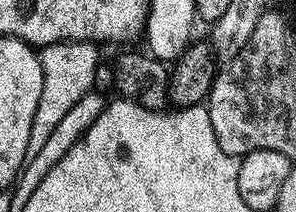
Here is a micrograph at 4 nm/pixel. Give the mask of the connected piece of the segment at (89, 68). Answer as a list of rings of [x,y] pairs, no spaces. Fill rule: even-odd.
[[[63,40],[43,47],[40,52],[42,71],[44,72],[44,88],[41,90],[40,104],[36,106],[36,116],[33,117],[31,135],[28,138],[25,160],[30,163],[41,151],[45,141],[49,139],[56,124],[69,112],[70,108],[93,89],[95,73],[100,63],[99,47],[92,42]]]

